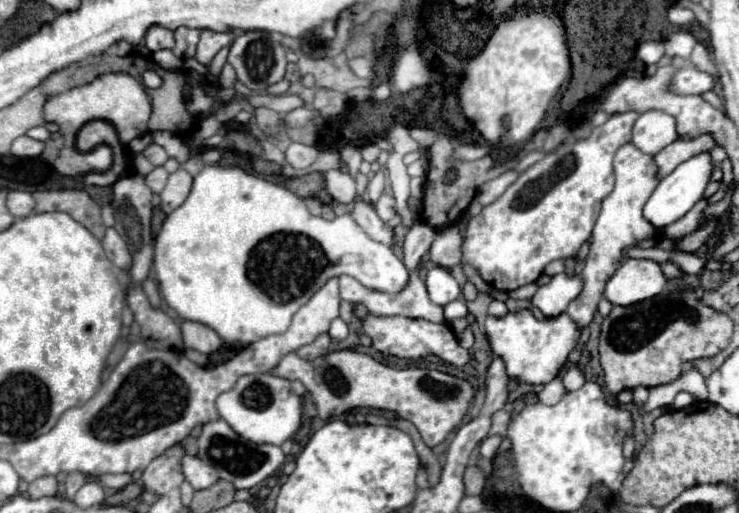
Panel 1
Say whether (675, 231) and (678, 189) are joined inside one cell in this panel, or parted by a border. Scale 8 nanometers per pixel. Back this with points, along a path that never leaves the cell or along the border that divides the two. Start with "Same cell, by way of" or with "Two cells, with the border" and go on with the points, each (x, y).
Two cells, with the border (658, 231), (680, 220), (702, 198)

